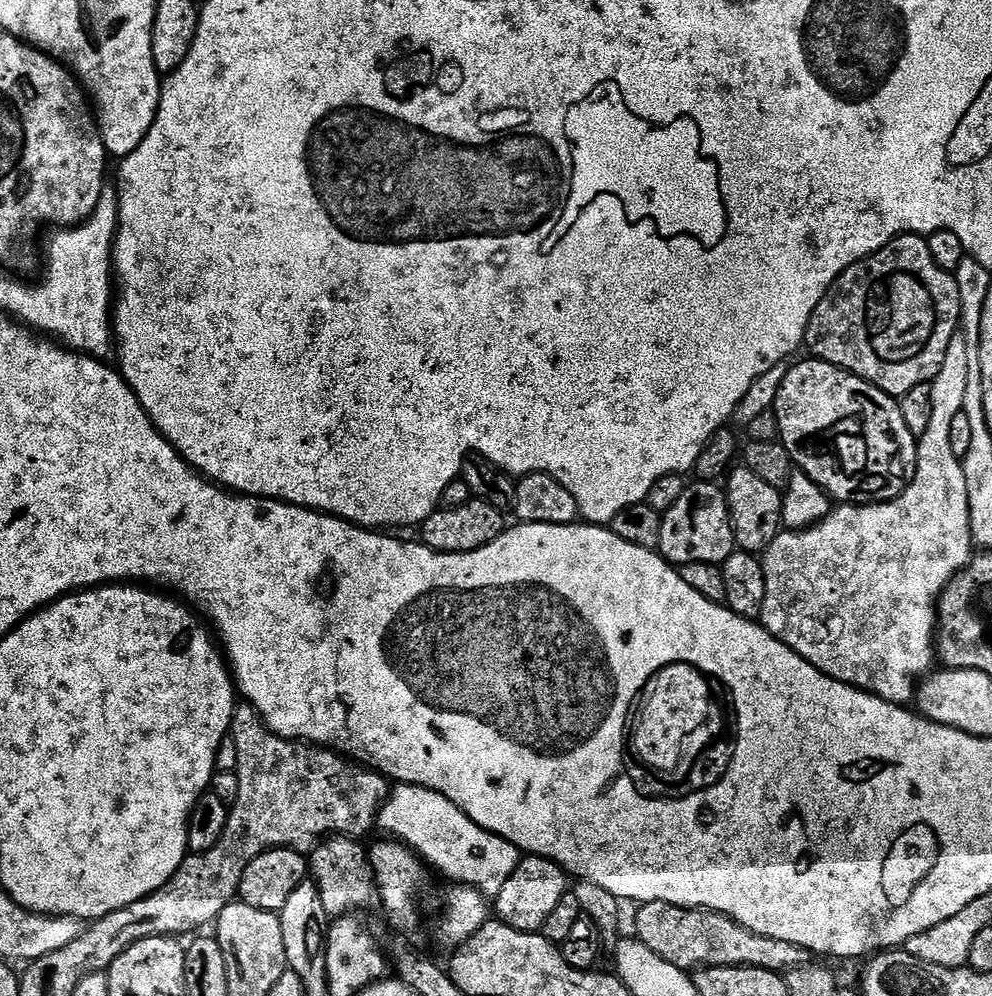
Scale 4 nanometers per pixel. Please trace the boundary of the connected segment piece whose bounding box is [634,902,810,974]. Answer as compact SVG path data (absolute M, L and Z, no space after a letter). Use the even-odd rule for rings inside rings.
M666 902L641 904L636 911L635 939L654 950L658 958L685 970L697 966L765 968L766 971L783 973L785 969L799 968L809 963L809 953L790 942L778 942L774 938L755 936L741 924L718 912L679 908Z

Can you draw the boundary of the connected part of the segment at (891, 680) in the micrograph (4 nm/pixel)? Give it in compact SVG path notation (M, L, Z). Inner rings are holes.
M957 334L950 342L950 350L946 350L946 362L942 362L942 370L938 370L938 374L931 382L930 423L926 425L926 434L918 438L916 473L910 486L906 486L902 495L885 504L842 504L833 507L819 524L803 530L781 531L780 536L774 538L772 545L762 553L762 563L766 574L766 602L762 602L759 623L763 628L774 638L790 646L790 650L806 658L806 662L810 662L810 666L814 666L822 674L838 682L846 682L850 686L861 688L864 692L874 694L891 704L911 705L916 695L918 681L933 671L938 660L934 643L934 637L938 632L938 601L944 592L944 587L972 561L974 555L974 541L970 530L970 498L966 494L966 474L962 460L954 456L953 447L950 446L953 419L964 410L966 381L969 378L970 358L966 354L966 342L963 335Z

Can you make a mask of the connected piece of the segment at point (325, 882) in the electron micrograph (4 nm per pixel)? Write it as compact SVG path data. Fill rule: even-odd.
M329 836L321 839L320 843L310 853L310 876L316 881L318 894L322 894L322 906L326 906L326 914L329 918L339 918L355 913L355 908L368 908L378 896L376 878L372 874L372 862L367 847L357 842L351 836Z

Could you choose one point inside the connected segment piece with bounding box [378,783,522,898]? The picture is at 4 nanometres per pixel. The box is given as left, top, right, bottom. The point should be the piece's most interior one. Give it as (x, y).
(441, 834)

